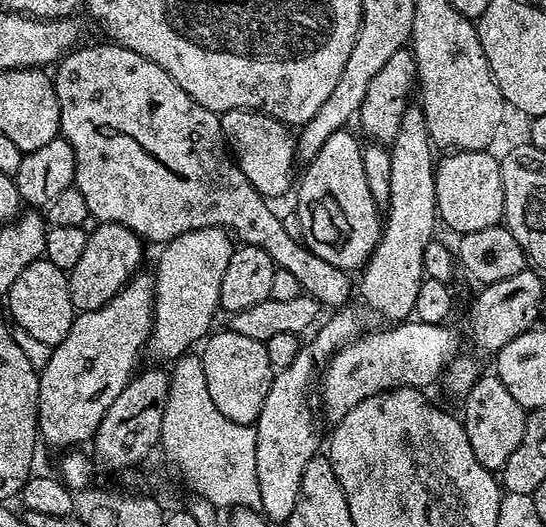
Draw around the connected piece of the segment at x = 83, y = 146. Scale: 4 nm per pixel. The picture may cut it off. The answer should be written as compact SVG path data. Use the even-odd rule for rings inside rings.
M82 44L80 47L74 48L61 58L59 64L56 66L56 69L58 68L57 73L54 72L52 74L53 86L59 95L59 115L61 116L60 136L65 137L67 143L71 143L71 147L73 148L73 158L75 159L75 175L73 176L73 180L76 189L83 191L83 200L87 203L87 211L89 212L90 218L97 223L104 223L106 221L119 223L123 227L135 231L138 237L144 239L146 242L159 241L158 243L166 243L175 239L177 236L183 235L185 232L191 232L192 229L199 228L219 228L231 231L232 236L238 242L254 245L255 247L263 247L263 251L267 251L267 255L271 255L271 259L278 269L291 271L291 275L295 275L295 279L299 279L299 287L301 288L302 294L314 297L318 306L325 307L325 305L330 305L328 308L333 311L348 306L350 304L350 274L344 269L327 263L327 259L319 259L319 255L315 255L315 251L307 248L304 241L298 239L294 234L293 238L285 230L284 223L269 210L270 202L262 197L259 190L251 184L247 179L247 175L243 175L243 171L237 166L236 161L233 160L226 146L225 136L221 130L220 116L211 111L207 111L207 107L195 103L195 99L191 99L191 95L187 95L187 91L183 91L183 87L179 87L179 83L175 83L175 79L171 79L171 75L167 75L167 71L163 71L163 67L151 63L151 59L139 55L133 49L125 49L119 44L108 44Z

